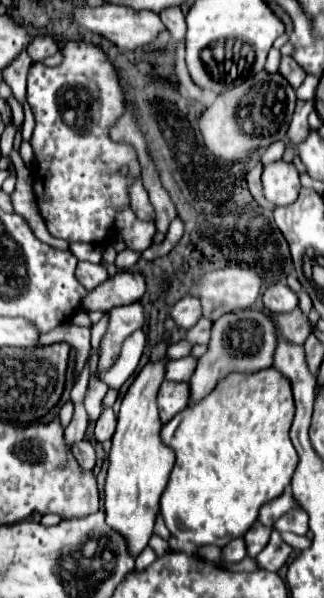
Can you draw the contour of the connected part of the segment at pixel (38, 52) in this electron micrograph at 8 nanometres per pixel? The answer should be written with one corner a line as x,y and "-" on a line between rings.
44,36
44,38
34,38
32,40
32,44
26,48
26,52
28,52
28,56
32,58
32,62
44,62
46,58
50,58
50,56
54,56
56,52
58,52
58,46
56,46
56,42
52,40
52,38
48,38
48,36

